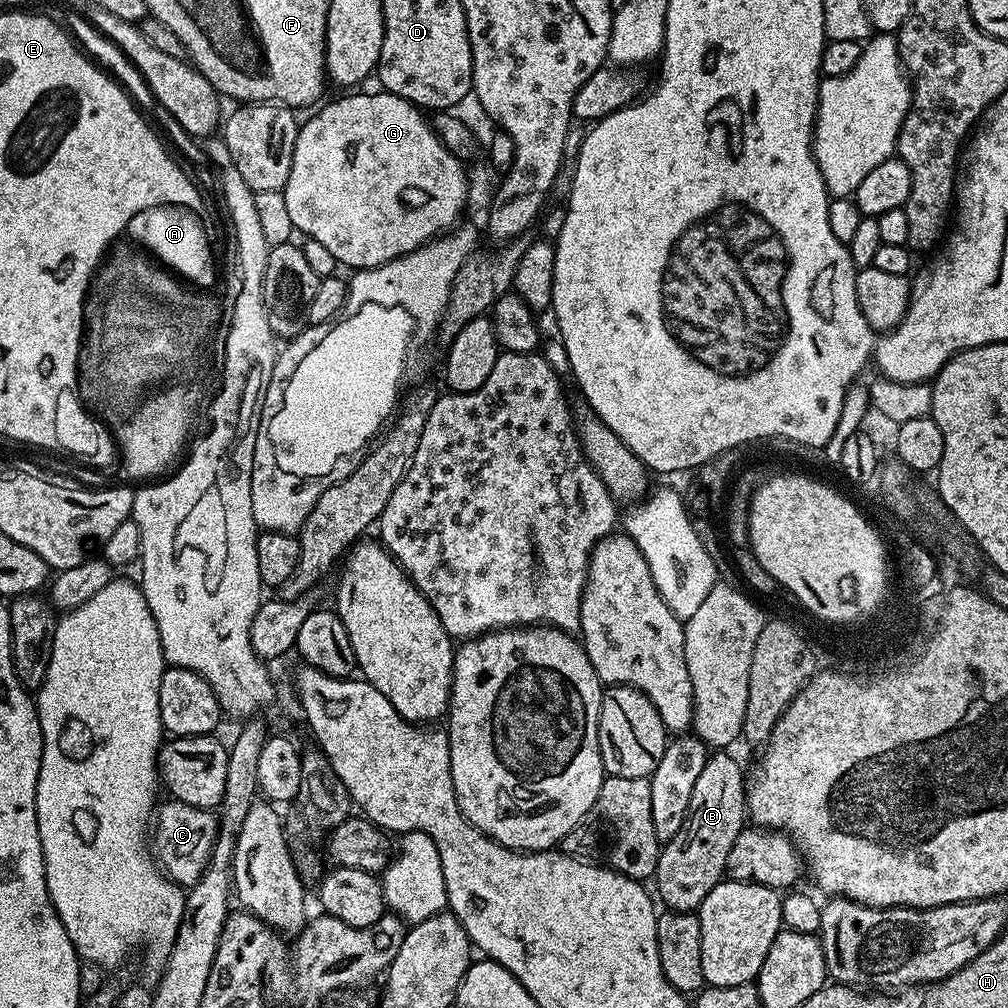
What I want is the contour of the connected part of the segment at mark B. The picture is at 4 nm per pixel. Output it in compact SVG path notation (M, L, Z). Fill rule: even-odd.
M716 750L711 753L702 766L702 774L694 781L694 790L690 794L690 806L686 818L682 822L682 830L674 834L660 849L658 866L654 883L655 895L660 895L659 903L665 909L674 912L696 912L700 904L714 890L714 886L725 879L726 857L730 854L738 834L746 827L746 772L740 769L740 764L727 751Z

